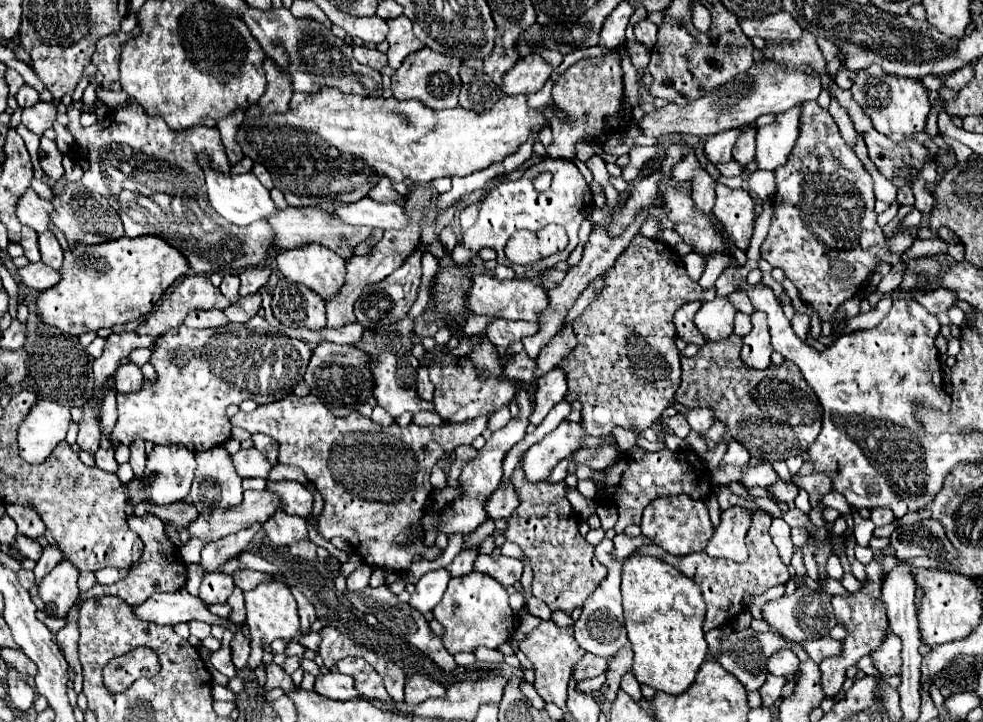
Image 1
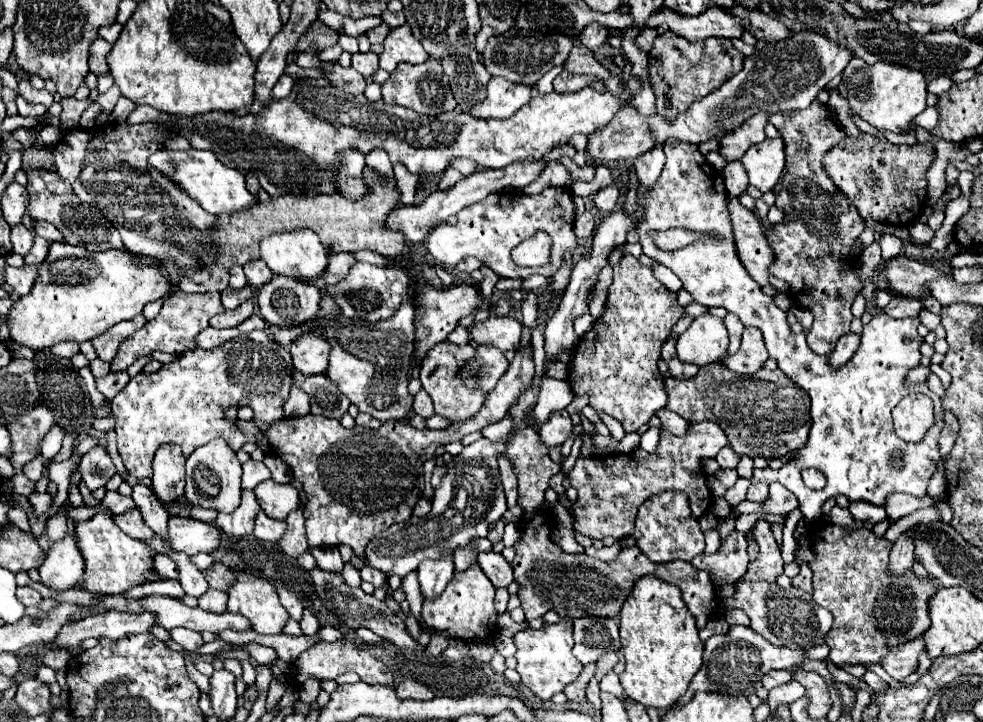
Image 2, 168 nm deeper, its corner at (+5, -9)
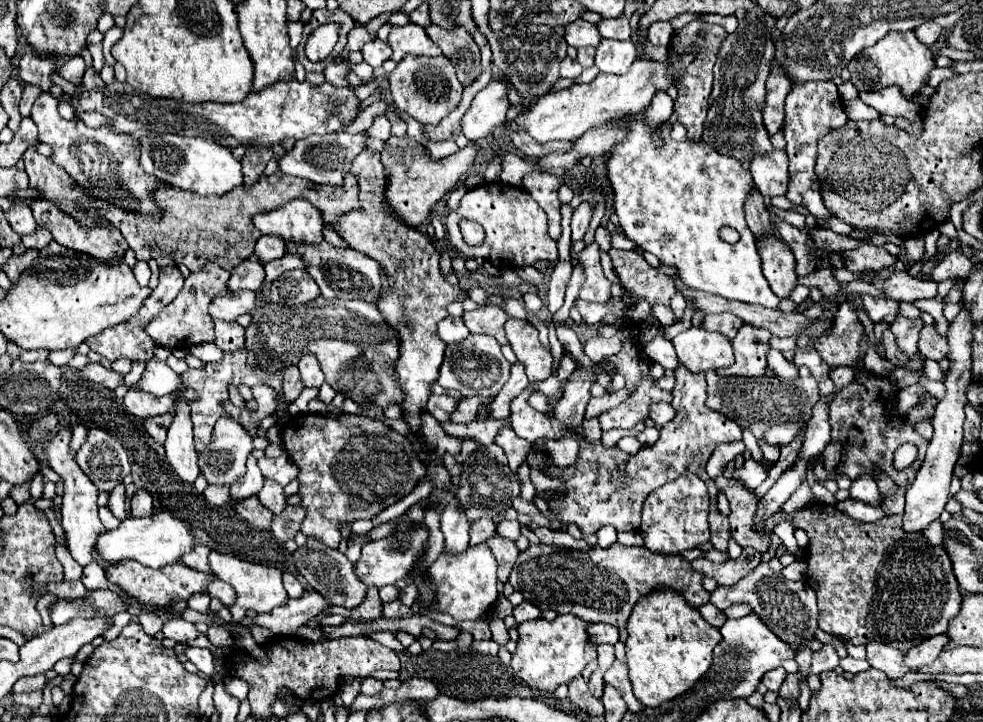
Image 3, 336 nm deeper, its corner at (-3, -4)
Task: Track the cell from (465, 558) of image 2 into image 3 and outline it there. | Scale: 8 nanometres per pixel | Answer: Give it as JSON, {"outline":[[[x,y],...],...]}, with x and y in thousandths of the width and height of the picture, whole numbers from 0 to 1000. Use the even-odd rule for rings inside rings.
{"outline":[[[498,716],[484,719],[480,724],[480,733],[478,733],[478,755],[490,752],[490,749],[498,747],[501,741],[505,741],[505,724],[503,724],[503,719],[498,719]]]}

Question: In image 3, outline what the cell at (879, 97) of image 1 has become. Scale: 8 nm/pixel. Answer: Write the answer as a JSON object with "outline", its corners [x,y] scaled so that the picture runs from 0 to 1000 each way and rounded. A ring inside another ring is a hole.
{"outline":[[[907,43],[901,51],[897,51],[891,62],[877,68],[865,87],[863,98],[867,104],[867,115],[873,126],[893,126],[895,120],[903,120],[905,115],[914,115],[918,120],[922,137],[928,137],[938,118],[942,118],[944,101],[950,93],[950,76],[946,65],[936,60],[930,48],[930,43],[914,46]]]}

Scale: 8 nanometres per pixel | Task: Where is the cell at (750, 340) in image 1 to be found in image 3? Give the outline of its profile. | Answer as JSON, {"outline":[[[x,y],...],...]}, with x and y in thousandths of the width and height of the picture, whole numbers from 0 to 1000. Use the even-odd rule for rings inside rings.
{"outline":[[[755,450],[751,464],[745,472],[749,503],[741,511],[732,511],[730,519],[749,519],[749,522],[773,522],[779,508],[779,489],[783,461],[765,450]]]}

